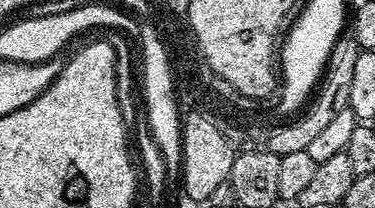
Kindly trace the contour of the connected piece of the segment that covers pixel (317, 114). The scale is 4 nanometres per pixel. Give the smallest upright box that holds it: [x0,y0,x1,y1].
[264,36,359,155]

